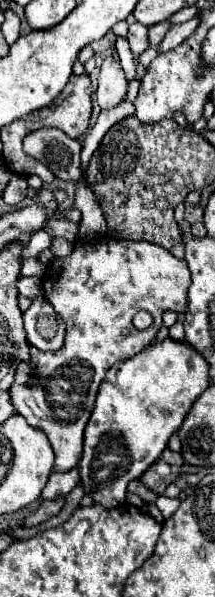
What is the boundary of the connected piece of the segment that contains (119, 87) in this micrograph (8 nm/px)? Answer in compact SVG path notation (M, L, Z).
M107 57L101 65L99 85L97 85L95 95L97 95L97 103L101 109L113 109L127 95L125 73L123 73L121 65L111 57Z

